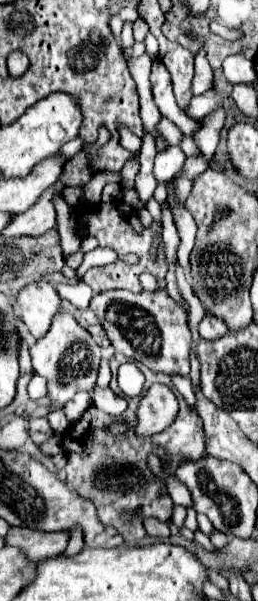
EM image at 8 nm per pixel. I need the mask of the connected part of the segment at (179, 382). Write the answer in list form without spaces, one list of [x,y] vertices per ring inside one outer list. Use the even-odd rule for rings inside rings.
[[[170,375],[174,387],[184,395],[184,399],[188,399],[188,405],[194,407],[194,391],[192,391],[192,381],[190,377],[180,377],[180,375]]]

